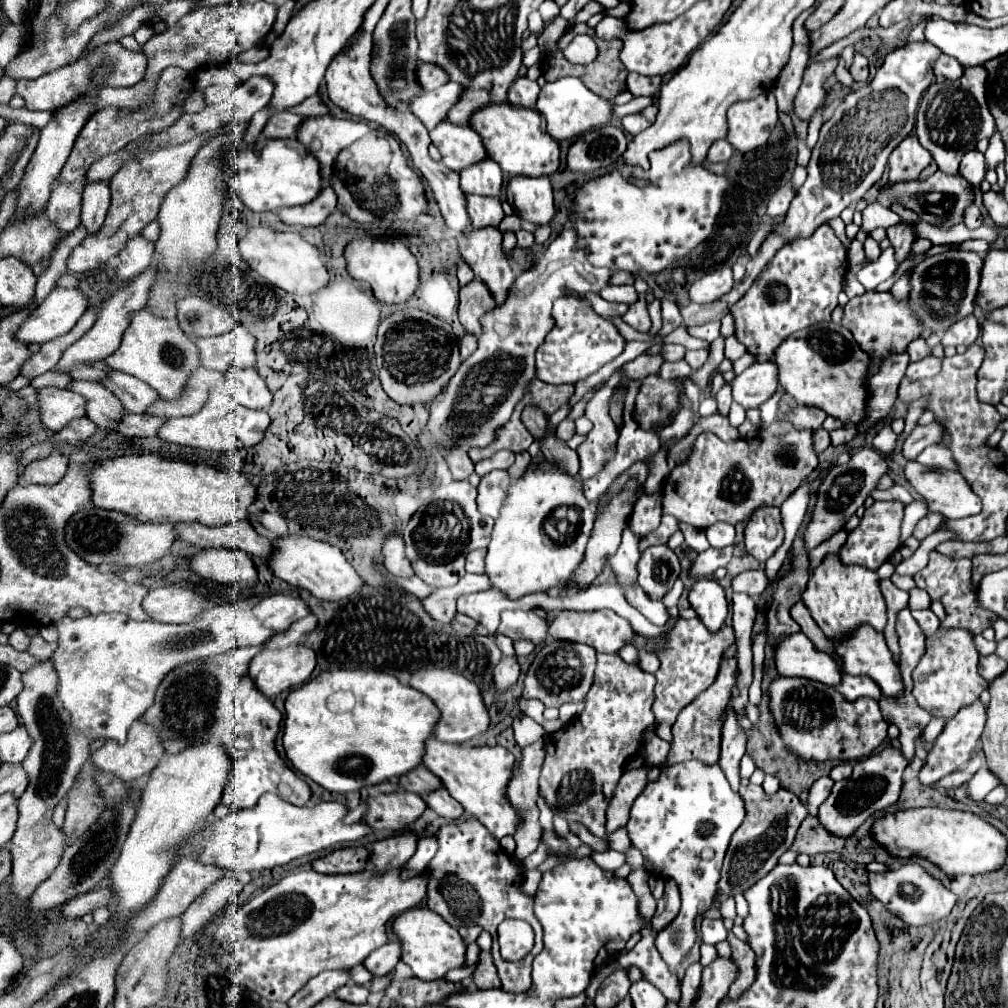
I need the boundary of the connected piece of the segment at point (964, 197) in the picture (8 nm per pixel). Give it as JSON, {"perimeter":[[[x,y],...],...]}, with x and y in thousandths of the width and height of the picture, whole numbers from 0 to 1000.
{"perimeter":[[[930,170],[918,182],[902,180],[902,182],[892,182],[884,188],[876,186],[874,191],[872,191],[872,201],[882,205],[884,199],[892,199],[898,207],[908,209],[922,223],[928,223],[928,225],[934,225],[934,227],[943,227],[943,225],[955,221],[957,207],[961,203],[965,203],[965,189],[953,174],[939,174],[936,170]]]}

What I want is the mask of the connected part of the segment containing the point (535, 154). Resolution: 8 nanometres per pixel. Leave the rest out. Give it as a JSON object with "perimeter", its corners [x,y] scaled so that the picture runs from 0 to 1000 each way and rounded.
{"perimeter":[[[483,102],[465,116],[465,126],[475,132],[483,154],[491,158],[499,172],[511,174],[545,174],[555,166],[555,142],[541,130],[541,116],[525,106],[513,106],[507,102]]]}

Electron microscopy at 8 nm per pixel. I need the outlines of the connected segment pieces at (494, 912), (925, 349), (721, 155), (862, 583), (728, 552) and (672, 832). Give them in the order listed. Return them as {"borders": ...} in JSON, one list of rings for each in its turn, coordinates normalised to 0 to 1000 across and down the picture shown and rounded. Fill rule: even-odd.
{"borders":[[[[473,813],[451,814],[447,818],[438,820],[434,828],[436,828],[436,844],[426,856],[426,860],[430,860],[430,878],[426,878],[424,900],[436,906],[449,920],[469,916],[485,924],[489,928],[487,945],[499,981],[509,985],[521,983],[521,979],[525,979],[525,975],[528,975],[529,951],[535,945],[535,941],[539,941],[539,924],[537,924],[537,916],[529,908],[529,890],[525,890],[519,884],[519,866],[515,864],[513,852],[503,848],[497,842],[495,834]],[[499,912],[519,912],[531,924],[529,941],[513,955],[501,953],[495,945],[493,918]]],[[[908,336],[906,340],[902,340],[900,350],[902,350],[904,358],[914,358],[924,352],[924,344],[918,340],[918,336]]],[[[715,138],[715,140],[705,144],[705,148],[701,152],[701,160],[703,162],[713,162],[713,160],[721,160],[725,154],[727,154],[727,146],[723,144],[721,138]]],[[[820,549],[816,557],[805,566],[801,584],[797,588],[797,598],[822,634],[842,628],[852,618],[862,618],[870,626],[876,626],[880,618],[878,594],[872,584],[870,566],[862,566],[854,561],[838,561],[828,549]]],[[[727,541],[719,543],[719,545],[701,545],[697,549],[693,549],[686,561],[686,568],[689,570],[689,574],[693,572],[705,572],[713,563],[721,563],[721,559],[727,553]]],[[[693,755],[658,761],[654,773],[644,775],[626,801],[626,813],[622,816],[626,836],[636,844],[638,852],[646,856],[648,866],[668,872],[676,886],[674,908],[650,934],[666,961],[686,943],[691,932],[688,914],[691,906],[703,902],[709,890],[719,844],[737,811],[739,797],[735,789],[723,781],[717,763],[711,757],[701,759]]]]}

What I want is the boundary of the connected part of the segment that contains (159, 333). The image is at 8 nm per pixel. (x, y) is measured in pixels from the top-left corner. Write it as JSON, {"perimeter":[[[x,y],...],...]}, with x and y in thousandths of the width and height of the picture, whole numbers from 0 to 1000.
{"perimeter":[[[136,309],[132,313],[130,322],[126,324],[120,344],[104,356],[104,360],[110,366],[122,368],[126,372],[132,372],[140,378],[144,378],[148,384],[152,384],[162,396],[176,398],[184,390],[184,382],[189,374],[189,370],[199,364],[197,346],[195,342],[180,328],[176,316],[156,316],[152,311]]]}

